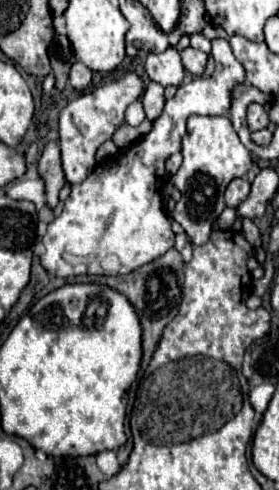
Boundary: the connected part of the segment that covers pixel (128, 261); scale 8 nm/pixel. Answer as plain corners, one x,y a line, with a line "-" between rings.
212,40
212,56
216,60
212,76
196,78
180,86
176,96
166,100
162,116
152,122
142,142
100,162
84,182
72,186
62,212
48,224
42,238
44,252
40,262
50,274
60,278
80,274
128,274
174,246
174,232
162,204
162,184
168,178
164,164
168,156
180,152
188,116
228,116
232,102
230,92
246,78
242,64
234,58
226,40

